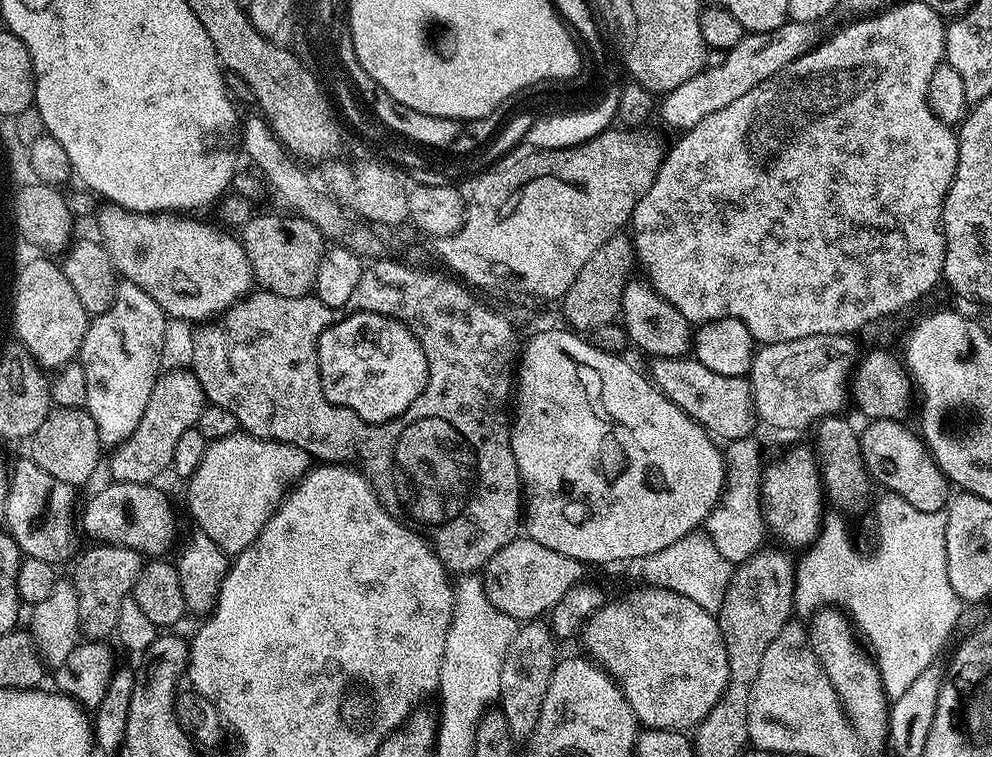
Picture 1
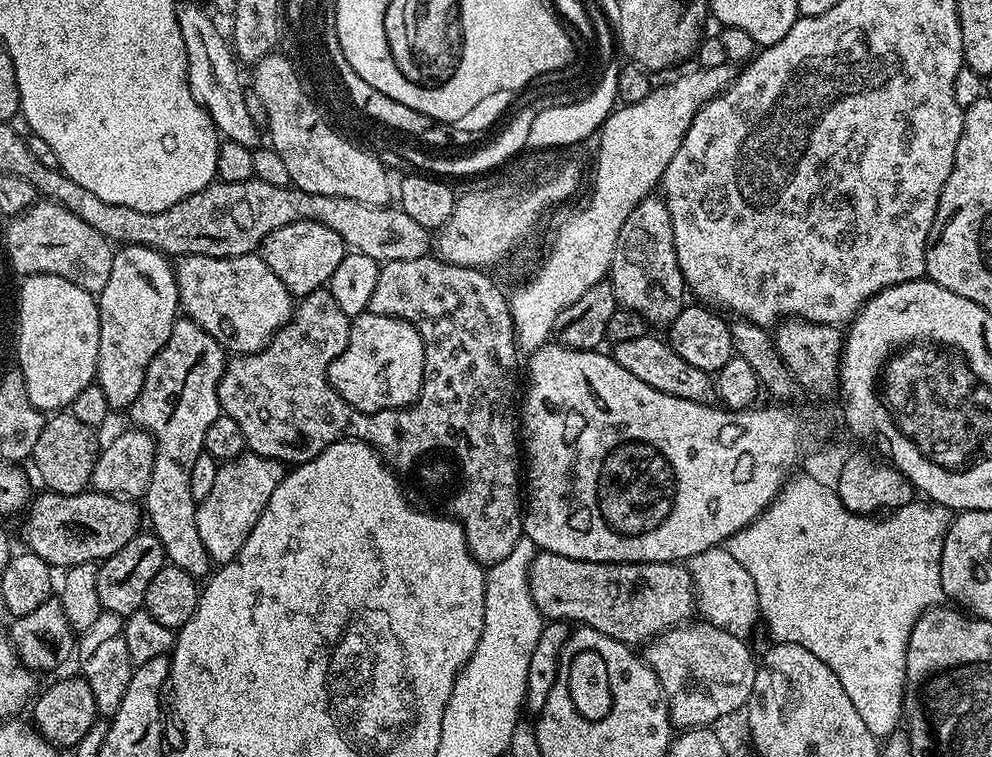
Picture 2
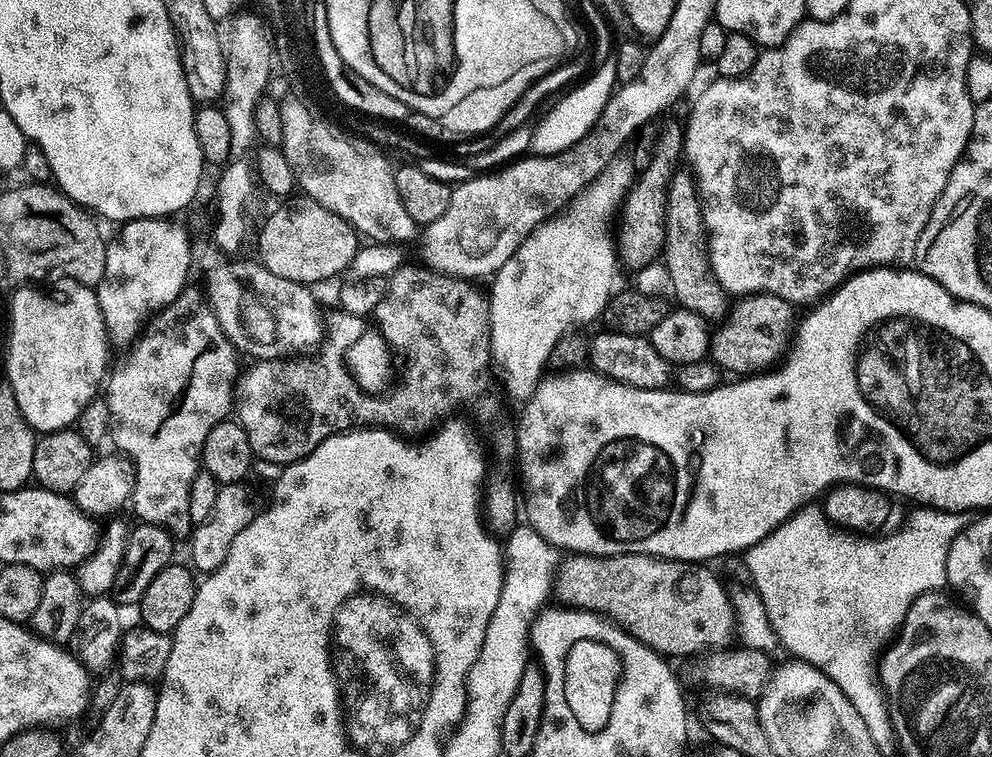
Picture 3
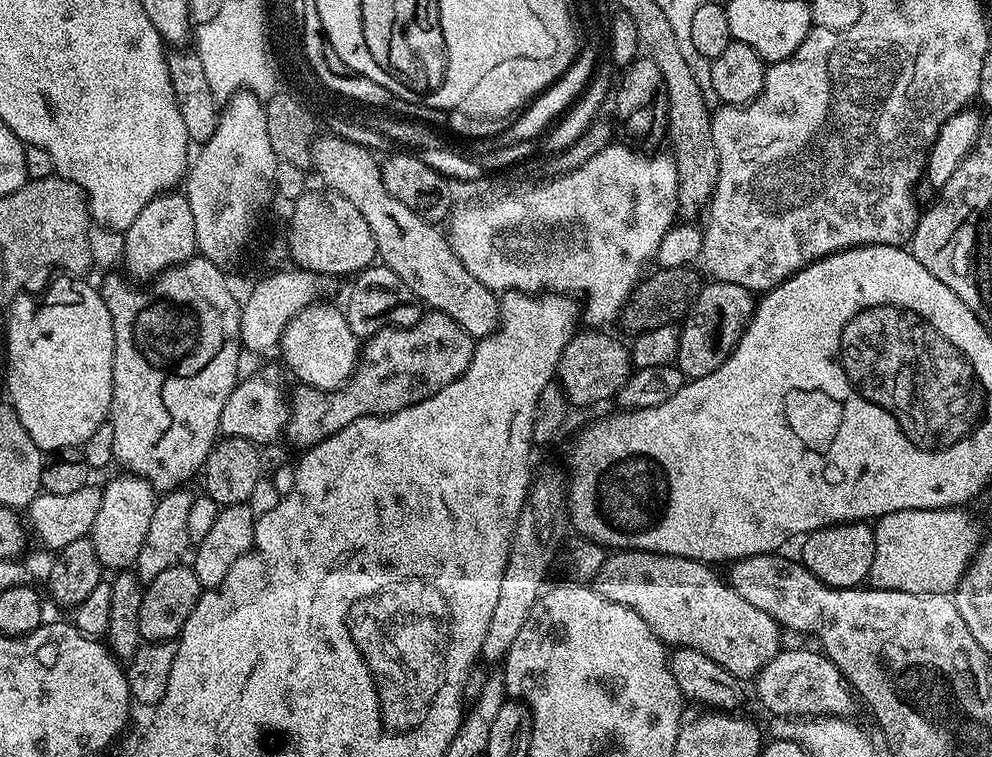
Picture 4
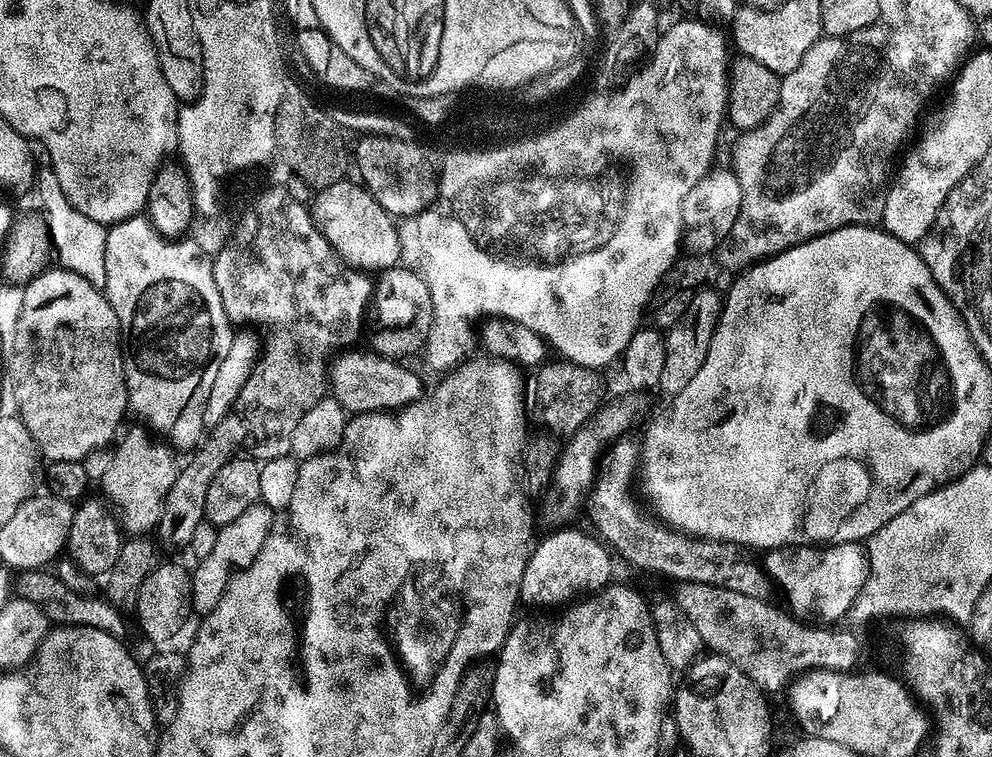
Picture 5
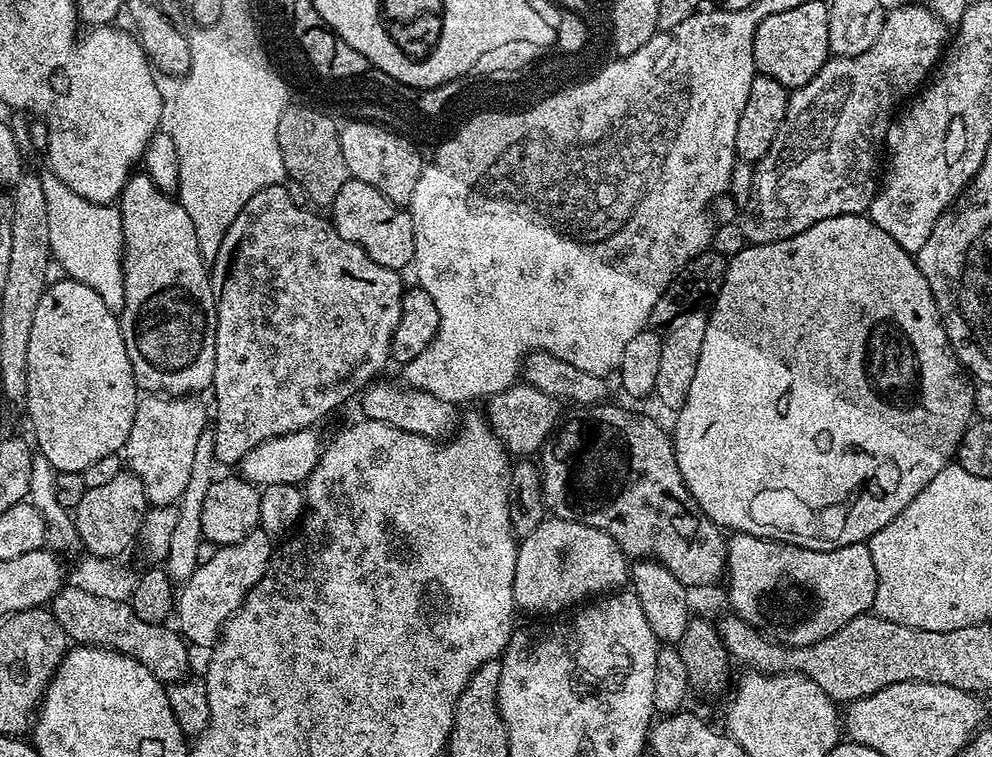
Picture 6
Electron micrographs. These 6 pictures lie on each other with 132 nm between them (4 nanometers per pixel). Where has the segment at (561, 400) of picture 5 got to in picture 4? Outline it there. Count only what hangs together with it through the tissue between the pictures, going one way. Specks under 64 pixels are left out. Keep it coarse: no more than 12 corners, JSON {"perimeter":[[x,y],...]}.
{"perimeter":[[580,330],[556,368],[569,405],[619,393],[629,349],[604,330]]}

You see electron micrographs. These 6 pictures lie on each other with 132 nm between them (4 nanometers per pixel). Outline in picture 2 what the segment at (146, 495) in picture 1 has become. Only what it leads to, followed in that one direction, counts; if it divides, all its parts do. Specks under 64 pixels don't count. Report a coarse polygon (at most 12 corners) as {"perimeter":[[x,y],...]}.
{"perimeter":[[47,490],[27,551],[56,570],[109,560],[142,528],[131,499]]}

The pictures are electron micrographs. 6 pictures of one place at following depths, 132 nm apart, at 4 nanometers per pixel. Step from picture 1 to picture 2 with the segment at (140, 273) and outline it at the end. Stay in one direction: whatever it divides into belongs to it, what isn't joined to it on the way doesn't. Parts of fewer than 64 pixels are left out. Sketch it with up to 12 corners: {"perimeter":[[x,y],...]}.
{"perimeter":[[263,255],[181,256],[183,315],[261,352],[294,297]]}

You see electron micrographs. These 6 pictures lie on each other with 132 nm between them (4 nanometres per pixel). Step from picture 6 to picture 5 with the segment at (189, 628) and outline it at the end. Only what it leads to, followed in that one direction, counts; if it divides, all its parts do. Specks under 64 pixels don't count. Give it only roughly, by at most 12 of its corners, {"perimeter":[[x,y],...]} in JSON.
{"perimeter":[[262,502],[217,527],[191,571],[193,613],[218,606],[234,570],[258,558],[273,523]]}

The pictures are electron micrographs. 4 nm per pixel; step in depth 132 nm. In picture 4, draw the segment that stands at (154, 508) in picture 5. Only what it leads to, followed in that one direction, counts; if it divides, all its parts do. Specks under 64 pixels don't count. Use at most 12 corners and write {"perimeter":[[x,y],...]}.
{"perimeter":[[140,476],[103,485],[90,533],[104,570],[128,570],[158,493]]}

